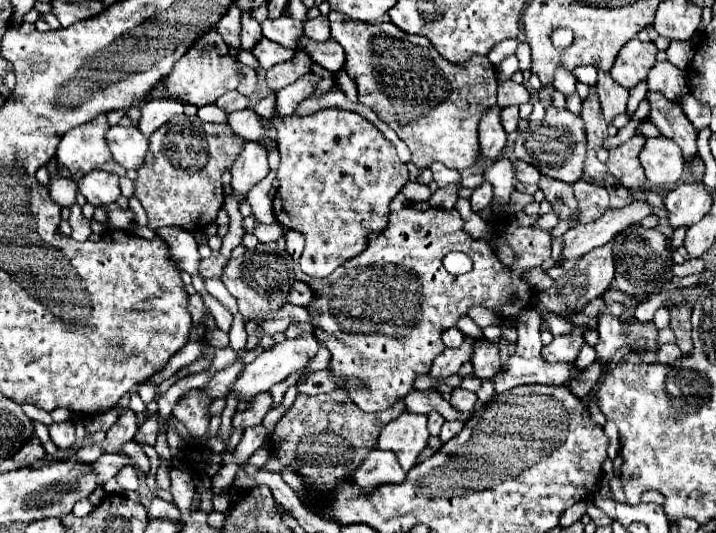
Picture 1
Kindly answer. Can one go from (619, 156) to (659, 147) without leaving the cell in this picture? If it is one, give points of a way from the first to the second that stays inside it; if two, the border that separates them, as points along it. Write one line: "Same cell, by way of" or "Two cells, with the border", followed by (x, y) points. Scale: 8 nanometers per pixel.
Two cells, with the border (647, 138), (646, 143), (644, 143), (643, 151), (639, 154), (639, 160), (643, 165), (644, 173), (647, 177), (648, 183)

